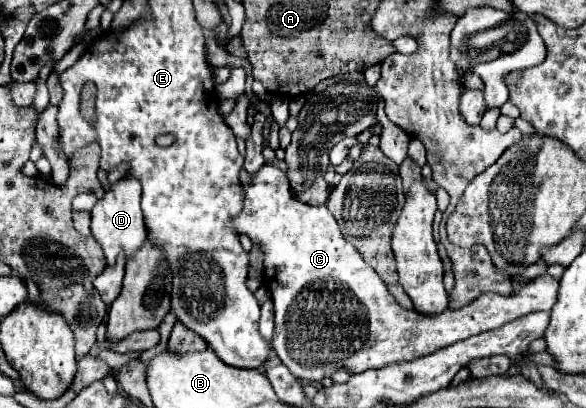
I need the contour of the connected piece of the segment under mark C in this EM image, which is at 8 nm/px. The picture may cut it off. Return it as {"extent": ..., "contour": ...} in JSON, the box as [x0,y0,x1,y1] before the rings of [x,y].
{"extent":[235,165,559,383],"contour":[[[263,165],[257,173],[241,171],[241,185],[245,187],[245,203],[241,215],[235,219],[235,231],[251,237],[251,241],[257,243],[265,253],[265,265],[269,265],[265,267],[265,285],[271,291],[275,311],[273,349],[297,379],[313,383],[321,381],[323,377],[331,377],[339,369],[357,375],[393,363],[415,361],[431,355],[437,349],[453,345],[455,341],[493,331],[531,311],[551,311],[557,303],[559,281],[551,275],[541,275],[523,283],[517,293],[507,297],[499,293],[483,293],[461,309],[445,309],[437,315],[407,311],[393,299],[393,295],[387,295],[389,291],[381,277],[363,261],[359,251],[347,239],[343,239],[337,221],[327,207],[311,207],[293,199],[289,191],[289,179],[281,169]]]}

